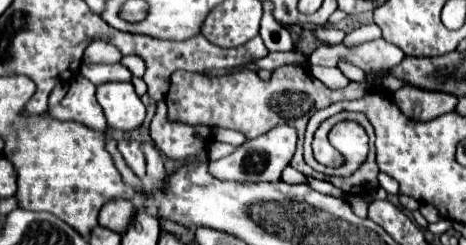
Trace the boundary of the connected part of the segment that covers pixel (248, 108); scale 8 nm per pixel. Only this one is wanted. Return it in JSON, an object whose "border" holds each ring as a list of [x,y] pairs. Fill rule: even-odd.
{"border":[[[282,67],[276,69],[270,81],[262,81],[254,71],[242,69],[236,73],[230,73],[226,77],[206,77],[202,73],[190,73],[190,71],[176,71],[170,77],[170,91],[168,91],[168,117],[188,123],[188,125],[216,125],[234,129],[246,135],[246,139],[256,139],[264,131],[270,131],[276,125],[292,125],[298,131],[296,154],[290,165],[298,169],[306,176],[321,178],[319,173],[311,169],[304,171],[306,167],[303,158],[302,143],[308,119],[318,111],[324,109],[336,101],[344,99],[358,99],[364,97],[370,91],[366,83],[350,83],[344,89],[328,89],[324,83],[314,79],[304,69],[294,67]]]}

